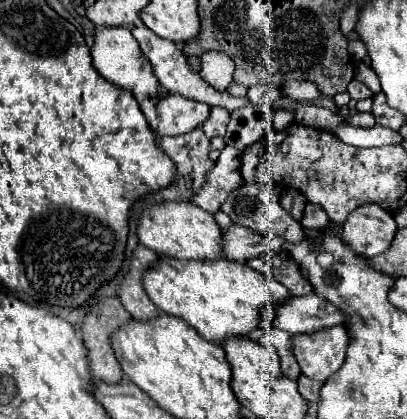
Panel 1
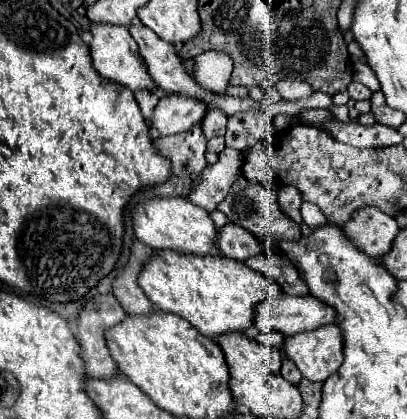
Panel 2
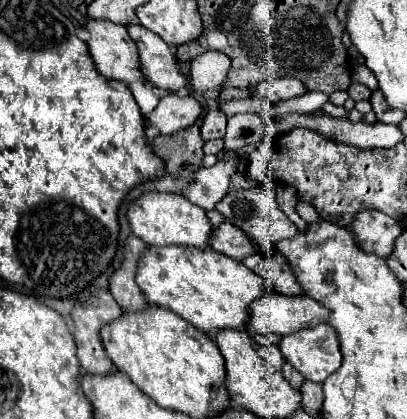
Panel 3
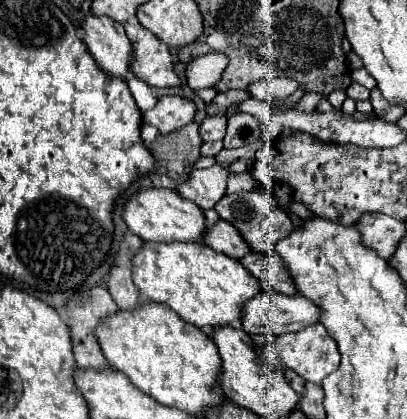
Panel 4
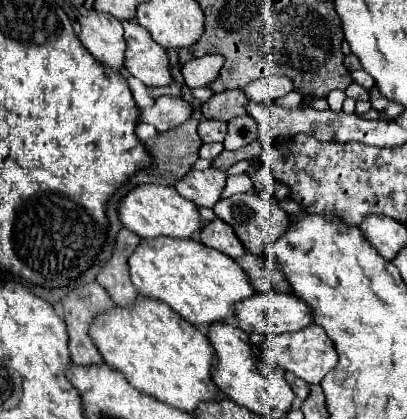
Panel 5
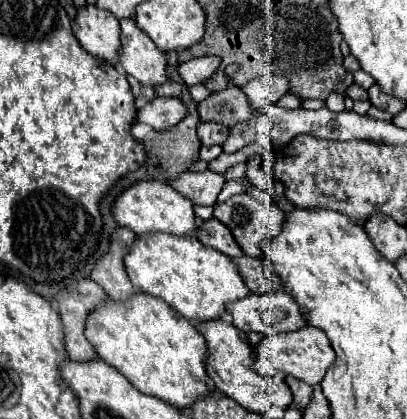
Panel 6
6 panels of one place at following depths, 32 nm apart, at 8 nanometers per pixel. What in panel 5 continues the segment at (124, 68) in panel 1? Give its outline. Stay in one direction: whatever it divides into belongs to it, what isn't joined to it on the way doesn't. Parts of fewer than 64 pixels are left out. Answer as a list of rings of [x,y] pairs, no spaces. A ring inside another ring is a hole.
[[[90,8],[86,14],[78,18],[80,24],[80,42],[82,46],[102,64],[116,72],[124,72],[124,30],[122,24],[108,16],[106,12],[94,12]]]

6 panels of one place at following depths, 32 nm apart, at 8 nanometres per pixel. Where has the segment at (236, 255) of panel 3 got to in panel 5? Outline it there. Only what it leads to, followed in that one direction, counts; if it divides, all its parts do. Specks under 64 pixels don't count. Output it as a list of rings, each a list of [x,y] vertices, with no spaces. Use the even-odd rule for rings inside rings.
[[[218,218],[204,224],[204,228],[202,228],[202,232],[198,236],[200,236],[202,244],[206,244],[210,248],[216,248],[216,250],[228,254],[230,258],[240,258],[240,256],[246,254],[242,242],[236,240],[234,230],[228,224],[220,222]]]

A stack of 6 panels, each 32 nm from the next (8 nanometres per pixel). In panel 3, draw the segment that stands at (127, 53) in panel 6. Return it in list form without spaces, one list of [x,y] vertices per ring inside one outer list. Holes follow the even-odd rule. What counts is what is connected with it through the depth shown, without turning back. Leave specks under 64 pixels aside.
[[[128,24],[126,30],[138,48],[140,72],[148,84],[164,90],[190,88],[188,78],[178,72],[172,48],[164,44],[160,36],[156,36],[140,24]]]

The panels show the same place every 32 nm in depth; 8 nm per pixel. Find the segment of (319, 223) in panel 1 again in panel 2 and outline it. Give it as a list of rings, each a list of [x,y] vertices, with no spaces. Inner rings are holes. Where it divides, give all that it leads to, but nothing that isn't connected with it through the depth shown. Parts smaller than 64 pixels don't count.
[[[302,202],[302,206],[300,206],[300,214],[302,214],[302,220],[304,220],[310,228],[316,228],[316,226],[320,226],[320,224],[326,224],[324,214],[320,214],[320,210],[318,210],[314,204]]]

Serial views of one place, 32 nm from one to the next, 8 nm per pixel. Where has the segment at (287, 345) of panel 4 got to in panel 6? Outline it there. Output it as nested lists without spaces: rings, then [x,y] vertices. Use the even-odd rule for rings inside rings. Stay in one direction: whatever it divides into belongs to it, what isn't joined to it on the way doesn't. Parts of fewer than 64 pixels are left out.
[[[312,326],[264,338],[260,342],[258,352],[260,352],[260,360],[256,360],[256,364],[258,364],[260,372],[266,372],[268,368],[272,368],[272,370],[290,374],[290,376],[294,376],[310,386],[316,386],[322,382],[326,370],[334,364],[334,356],[336,356],[328,338],[324,336],[324,332],[318,328],[312,328]]]

